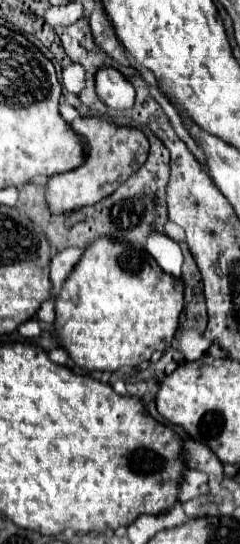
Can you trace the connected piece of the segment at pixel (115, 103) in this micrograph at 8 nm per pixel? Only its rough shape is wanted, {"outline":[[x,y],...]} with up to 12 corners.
{"outline":[[112,67],[96,73],[96,93],[110,109],[134,107],[134,87]]}

